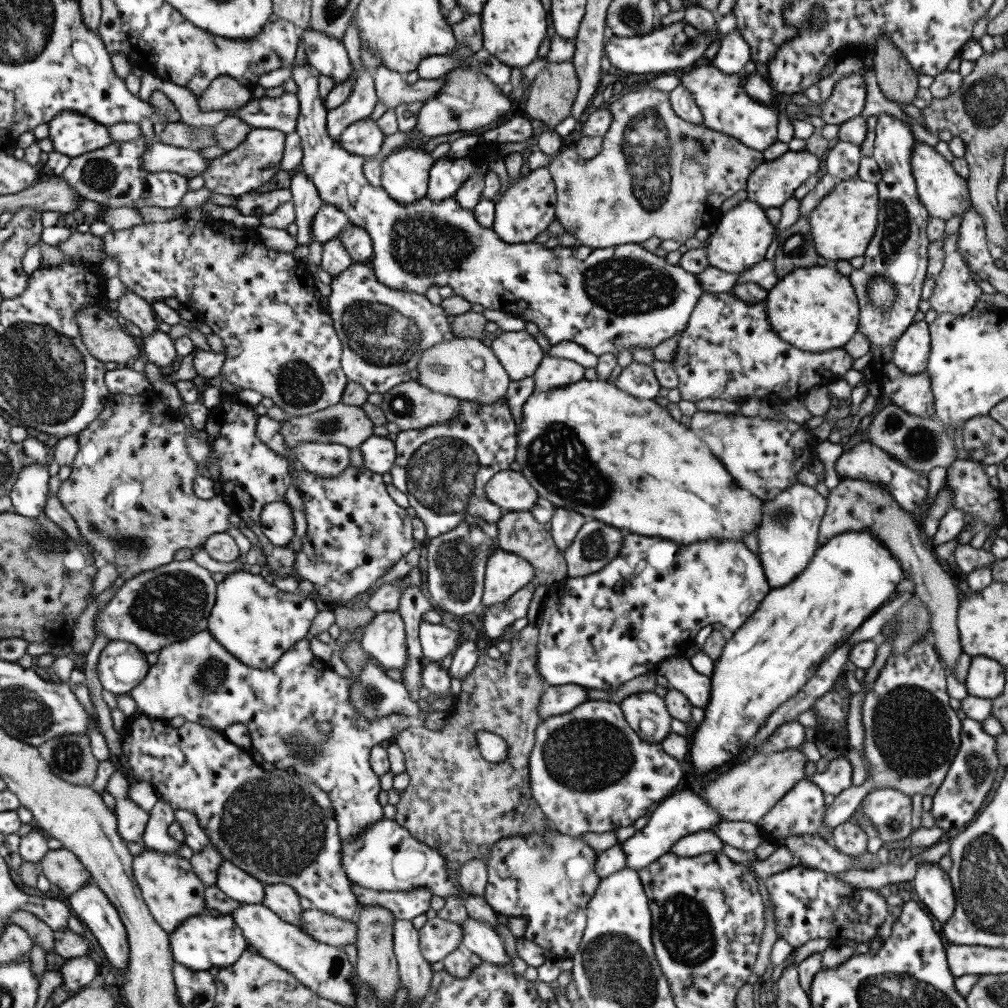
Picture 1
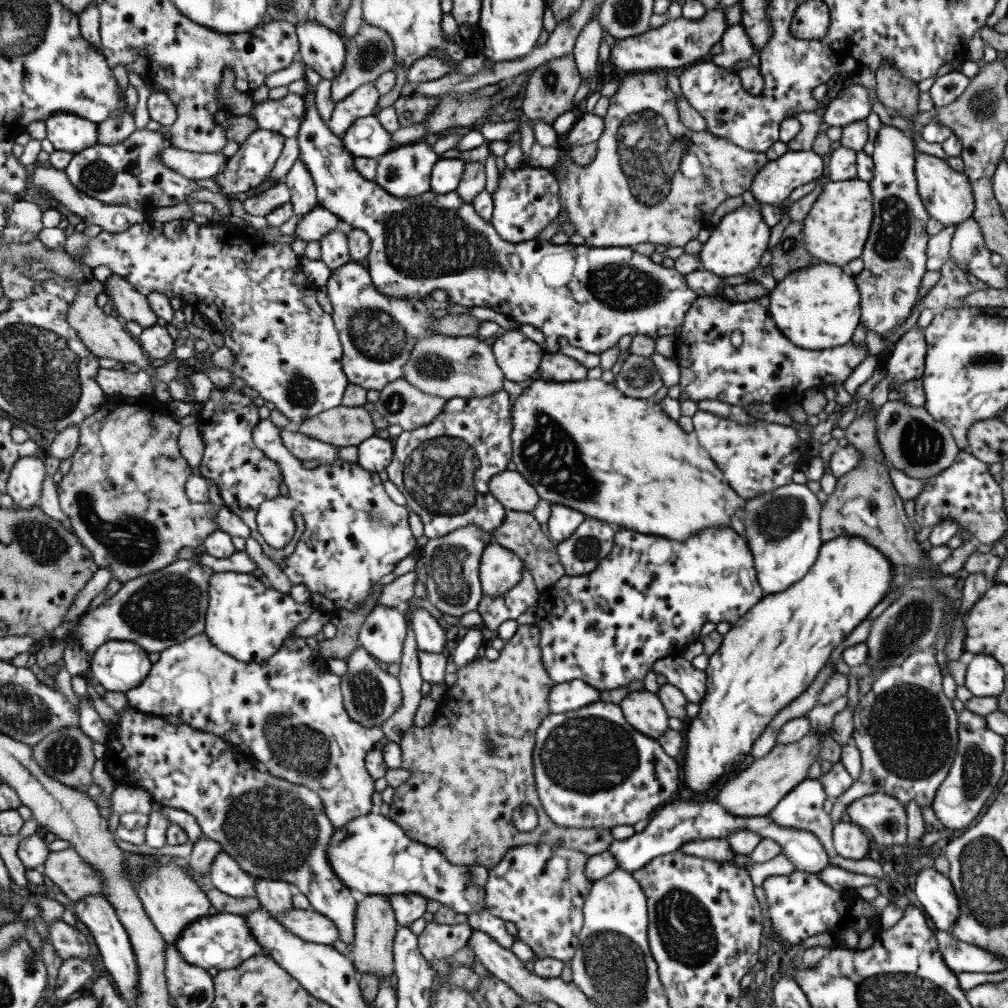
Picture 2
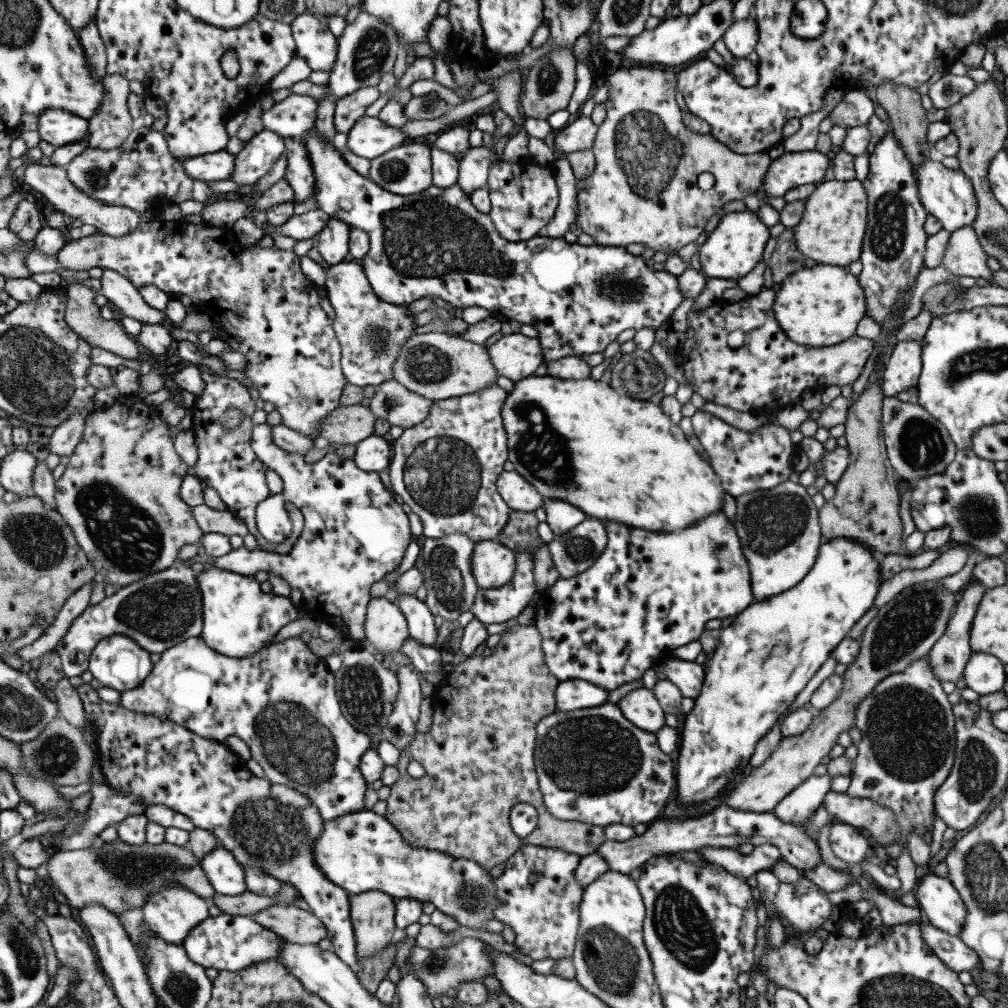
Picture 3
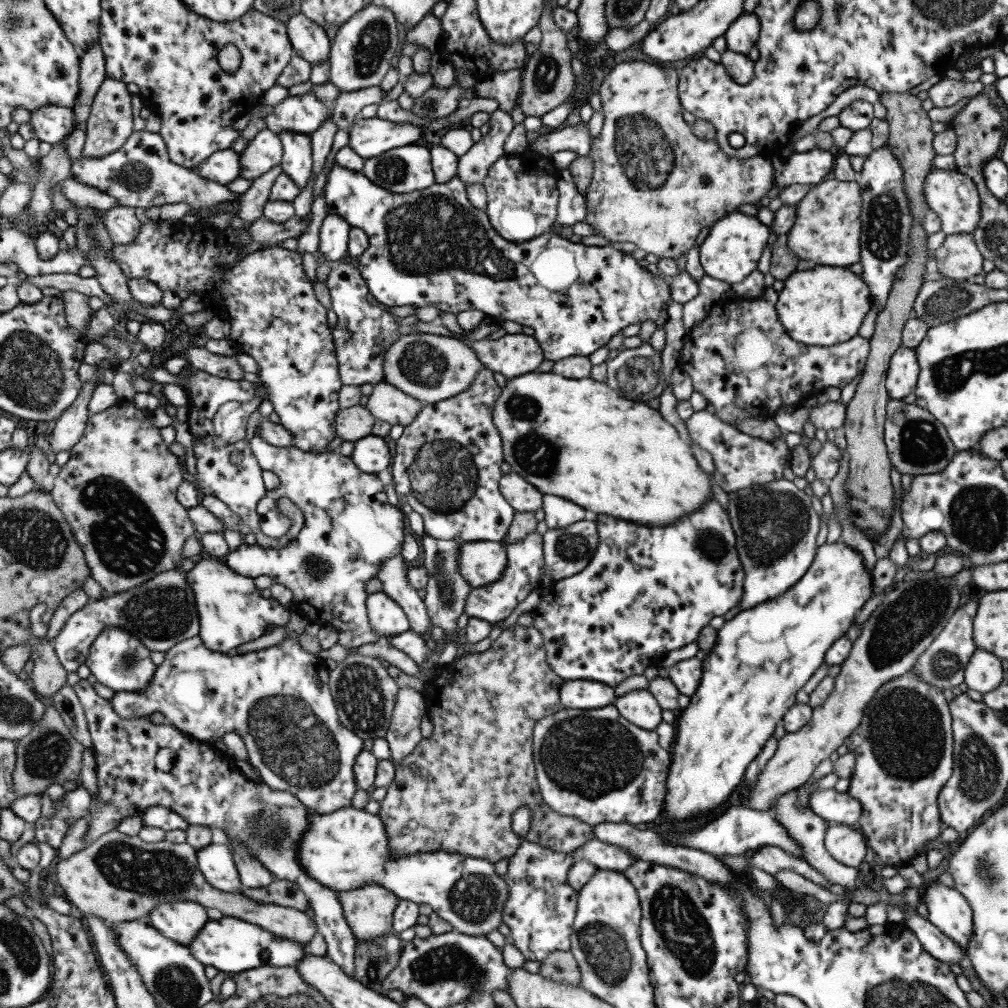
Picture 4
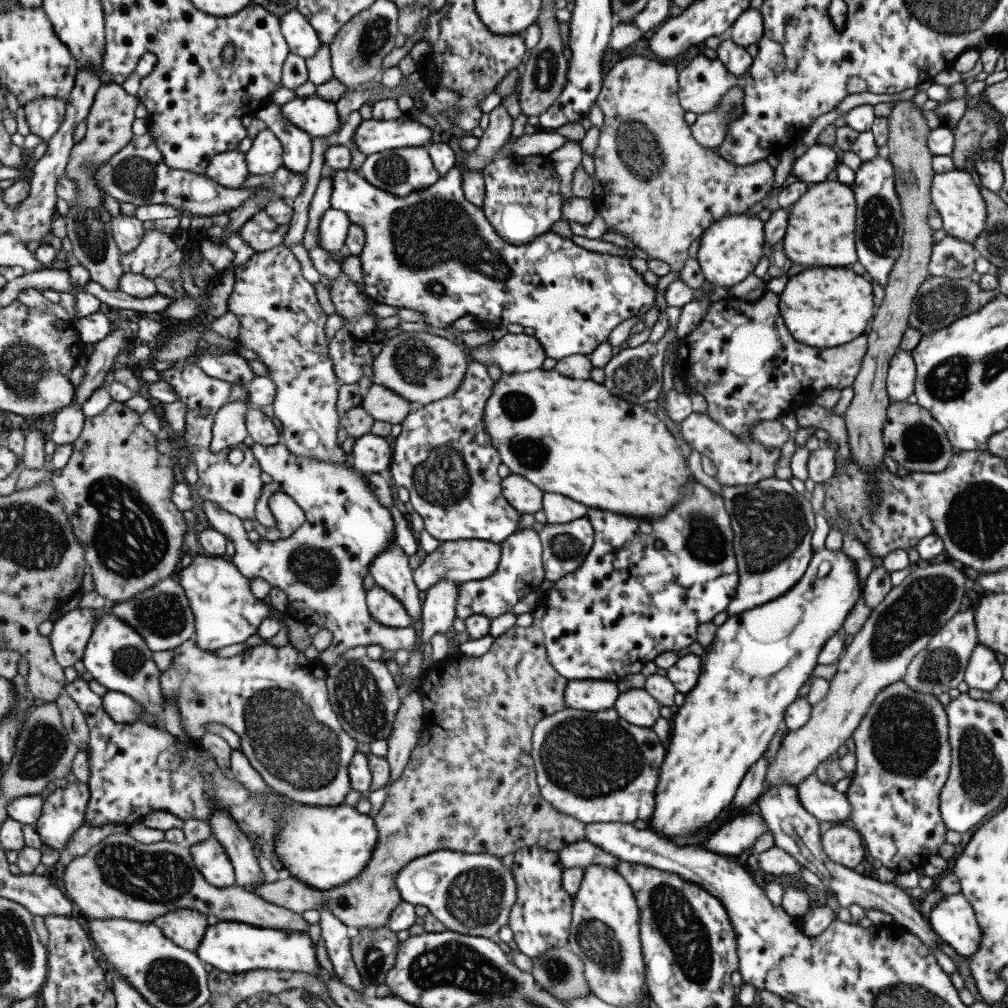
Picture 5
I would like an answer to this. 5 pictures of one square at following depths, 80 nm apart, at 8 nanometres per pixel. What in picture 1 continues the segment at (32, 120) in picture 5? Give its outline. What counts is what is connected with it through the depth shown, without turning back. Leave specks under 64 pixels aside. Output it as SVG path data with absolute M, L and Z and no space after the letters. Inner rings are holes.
M81 113L58 114L48 126L56 150L72 158L115 143L107 125Z

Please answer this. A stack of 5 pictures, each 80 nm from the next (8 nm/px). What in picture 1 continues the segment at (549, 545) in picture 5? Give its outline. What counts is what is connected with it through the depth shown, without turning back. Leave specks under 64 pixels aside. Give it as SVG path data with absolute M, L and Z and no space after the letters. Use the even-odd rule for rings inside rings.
M595 519L585 520L562 552L567 577L584 577L611 562L621 548L623 532Z

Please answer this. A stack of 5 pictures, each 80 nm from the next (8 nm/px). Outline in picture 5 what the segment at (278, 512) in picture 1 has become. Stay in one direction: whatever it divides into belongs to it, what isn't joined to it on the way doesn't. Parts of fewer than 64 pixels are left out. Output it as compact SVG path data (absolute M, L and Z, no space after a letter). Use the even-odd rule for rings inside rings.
M281 442L273 445L261 445L253 443L250 446L252 456L259 464L260 472L271 477L269 484L263 484L261 494L254 504L254 519L264 527L274 525L273 515L269 512L267 499L277 492L287 494L295 501L297 506L304 512L302 529L293 531L291 536L281 541L256 541L251 542L246 537L246 532L241 527L241 519L233 514L221 510L215 503L203 500L203 514L209 528L220 532L228 538L235 547L235 554L228 560L235 568L249 580L263 578L269 586L282 590L287 597L288 615L296 621L306 624L315 624L317 628L326 628L332 638L329 645L322 651L318 651L317 659L326 668L333 665L337 657L349 648L379 644L383 650L406 650L415 652L417 650L414 630L412 626L392 629L374 621L366 607L363 589L363 576L367 574L371 560L387 548L387 544L394 542L394 524L389 509L378 504L373 491L367 487L365 474L355 470L351 464L345 463L323 463L317 459L295 456Z

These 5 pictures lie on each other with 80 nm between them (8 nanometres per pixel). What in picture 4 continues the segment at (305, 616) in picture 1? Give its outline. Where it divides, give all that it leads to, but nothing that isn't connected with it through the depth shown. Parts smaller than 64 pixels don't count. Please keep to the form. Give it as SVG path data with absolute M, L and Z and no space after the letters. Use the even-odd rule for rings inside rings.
M201 556L194 559L195 566L187 574L187 581L194 591L194 598L198 613L198 637L207 650L216 653L232 654L239 645L249 642L254 638L263 635L263 630L269 626L275 628L284 626L289 618L289 613L293 610L290 606L279 605L275 599L261 597L259 591L255 589L252 578L237 574L234 570L225 566L221 559Z

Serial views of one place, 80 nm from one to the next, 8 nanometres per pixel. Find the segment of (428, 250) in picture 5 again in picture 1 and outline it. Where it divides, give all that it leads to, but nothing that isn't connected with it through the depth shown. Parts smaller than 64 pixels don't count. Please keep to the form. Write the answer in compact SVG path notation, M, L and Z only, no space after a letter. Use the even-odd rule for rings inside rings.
M302 53L295 60L293 67L291 67L291 79L297 86L297 100L299 103L299 112L296 120L296 133L300 136L300 143L302 148L302 157L300 160L300 168L307 175L307 178L314 184L317 194L323 203L334 206L335 209L345 214L347 221L355 226L360 226L367 232L372 242L372 258L369 263L377 282L392 288L393 290L402 290L403 292L414 292L415 294L425 294L425 290L432 284L435 286L449 286L452 290L453 296L461 296L471 304L481 304L485 309L501 310L507 314L517 316L525 323L533 322L540 330L541 334L548 340L550 346L559 342L573 342L585 349L588 353L594 354L596 357L605 353L618 354L623 349L629 350L632 354L633 349L651 349L657 346L663 340L679 334L686 325L688 316L693 310L699 295L703 292L702 288L696 283L695 274L691 274L683 270L678 264L671 265L663 259L663 257L656 257L653 252L645 250L640 243L637 244L623 244L617 246L609 246L605 249L591 249L583 245L570 245L567 247L559 247L548 249L539 243L529 241L526 243L507 244L503 242L491 228L483 228L475 218L473 218L472 210L463 210L459 208L454 197L444 198L440 201L434 201L426 196L418 198L416 201L402 205L395 199L389 198L389 195L380 186L371 186L362 173L361 165L365 160L365 156L355 156L349 154L339 144L338 139L332 139L328 136L326 131L326 108L321 102L318 95L318 78L319 73L315 71L313 76L313 68L309 66L309 62L302 58Z

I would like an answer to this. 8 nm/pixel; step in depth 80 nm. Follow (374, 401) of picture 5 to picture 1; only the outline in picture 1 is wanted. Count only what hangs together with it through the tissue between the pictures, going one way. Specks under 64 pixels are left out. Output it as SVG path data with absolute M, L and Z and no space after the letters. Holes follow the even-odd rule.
M415 379L392 386L382 394L382 402L378 407L386 421L392 422L399 432L403 432L420 430L435 424L449 424L459 412L458 402L457 398L433 392L421 386Z

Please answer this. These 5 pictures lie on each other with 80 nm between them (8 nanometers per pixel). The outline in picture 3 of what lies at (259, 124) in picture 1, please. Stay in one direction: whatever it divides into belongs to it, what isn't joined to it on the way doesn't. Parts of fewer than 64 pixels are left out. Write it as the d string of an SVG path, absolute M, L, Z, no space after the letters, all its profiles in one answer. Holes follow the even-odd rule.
M291 93L282 100L273 102L267 111L260 113L265 130L283 138L301 138L306 130L314 126L317 100L308 95Z

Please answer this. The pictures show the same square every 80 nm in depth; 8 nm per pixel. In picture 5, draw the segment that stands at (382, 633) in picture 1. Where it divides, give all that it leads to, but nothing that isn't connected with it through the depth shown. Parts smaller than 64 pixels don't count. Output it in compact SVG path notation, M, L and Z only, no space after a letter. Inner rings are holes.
M373 585L366 590L366 607L375 622L392 629L412 626L410 614L402 604L380 586Z

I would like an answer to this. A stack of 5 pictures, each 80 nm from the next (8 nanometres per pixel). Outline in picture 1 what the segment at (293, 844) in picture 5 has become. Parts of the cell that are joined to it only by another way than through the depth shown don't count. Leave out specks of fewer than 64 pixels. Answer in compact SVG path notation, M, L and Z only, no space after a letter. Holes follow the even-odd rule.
M381 817L379 820L367 825L352 841L347 842L340 839L340 865L347 880L360 886L363 890L381 892L407 892L414 889L427 889L432 896L441 896L441 899L447 899L447 896L457 896L459 898L458 878L450 875L445 865L444 859L438 850L415 840L399 823L393 819Z

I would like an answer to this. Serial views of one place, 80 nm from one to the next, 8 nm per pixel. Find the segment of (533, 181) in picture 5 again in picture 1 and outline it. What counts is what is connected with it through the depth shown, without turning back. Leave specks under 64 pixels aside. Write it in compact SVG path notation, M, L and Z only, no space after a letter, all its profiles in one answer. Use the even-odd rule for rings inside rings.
M546 167L530 170L527 176L519 175L509 183L499 200L494 204L492 229L507 244L532 241L555 219L556 192L554 182Z

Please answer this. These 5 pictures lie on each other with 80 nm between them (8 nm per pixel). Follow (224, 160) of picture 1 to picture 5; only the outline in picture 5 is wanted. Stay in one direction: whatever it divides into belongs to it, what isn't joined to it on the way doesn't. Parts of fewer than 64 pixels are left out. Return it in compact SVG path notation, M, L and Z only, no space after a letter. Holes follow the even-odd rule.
M261 130L252 138L252 143L244 152L244 161L249 174L271 175L282 166L282 146L270 130Z

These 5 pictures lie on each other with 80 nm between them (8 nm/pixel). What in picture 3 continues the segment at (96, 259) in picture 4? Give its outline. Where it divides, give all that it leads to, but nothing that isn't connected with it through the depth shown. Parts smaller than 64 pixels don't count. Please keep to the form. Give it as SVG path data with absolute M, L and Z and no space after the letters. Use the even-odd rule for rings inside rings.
M102 268L102 294L112 305L117 306L125 316L138 320L141 324L162 324L168 322L168 313L147 306L130 278L116 270Z

